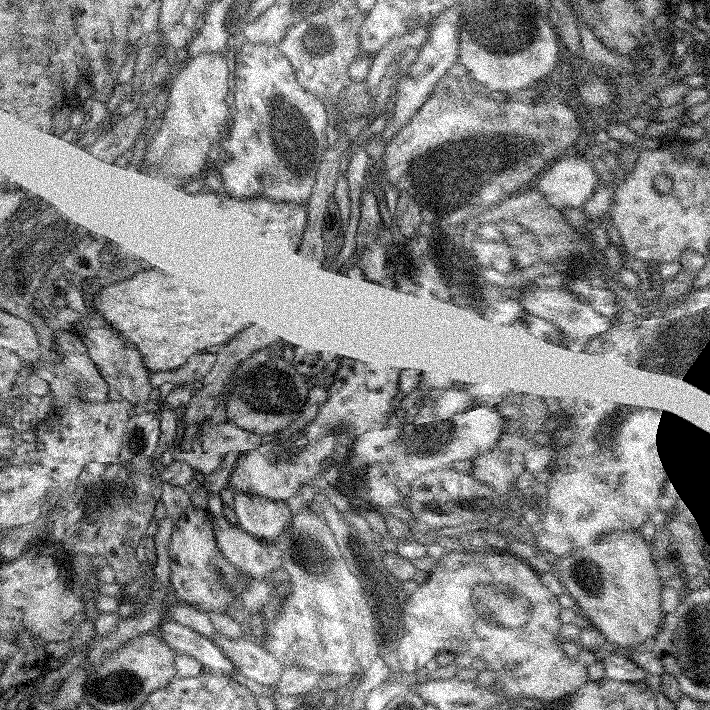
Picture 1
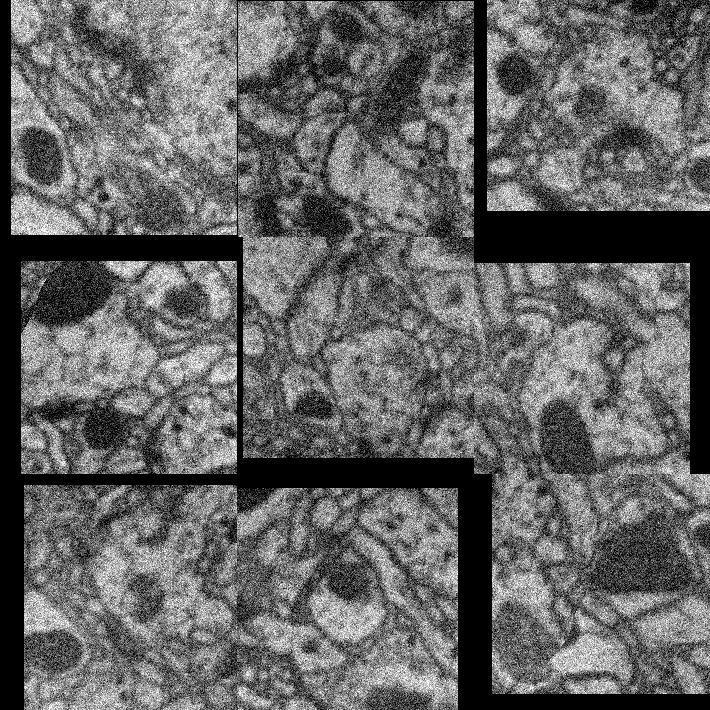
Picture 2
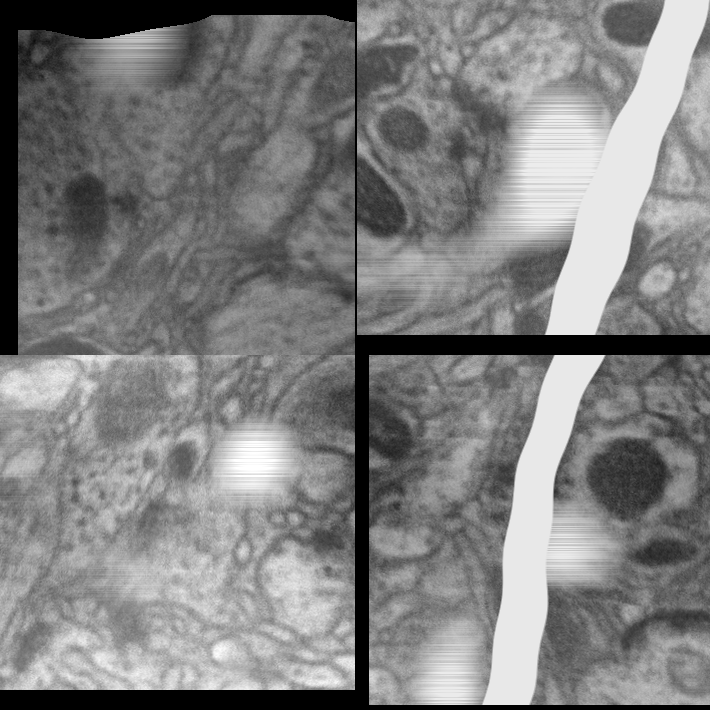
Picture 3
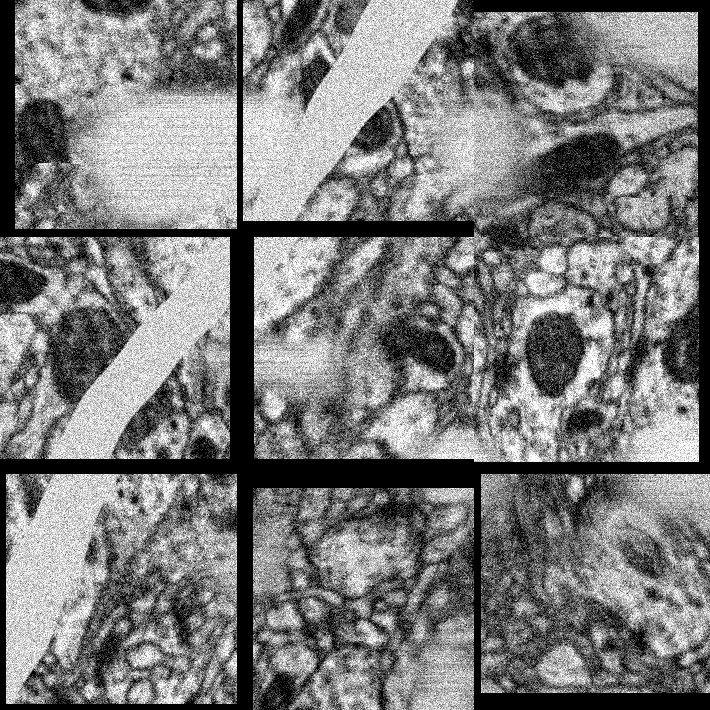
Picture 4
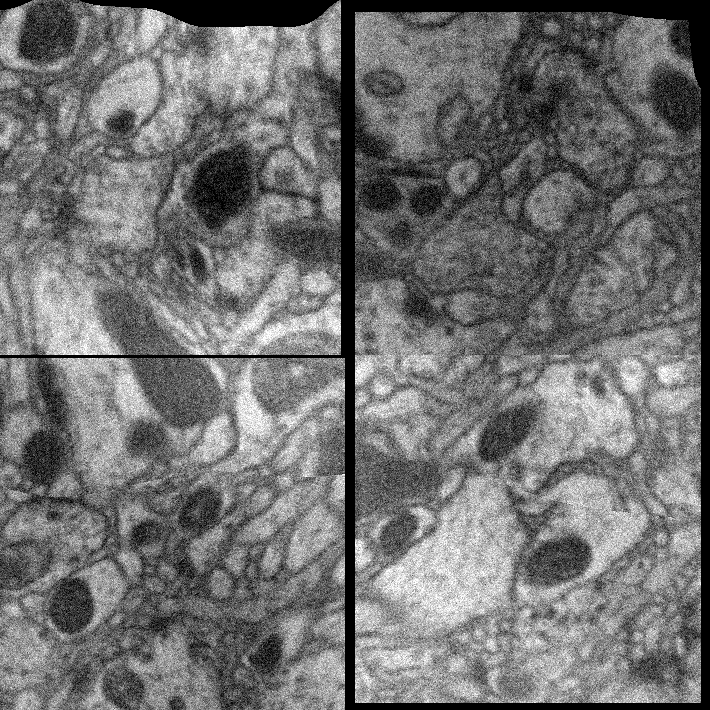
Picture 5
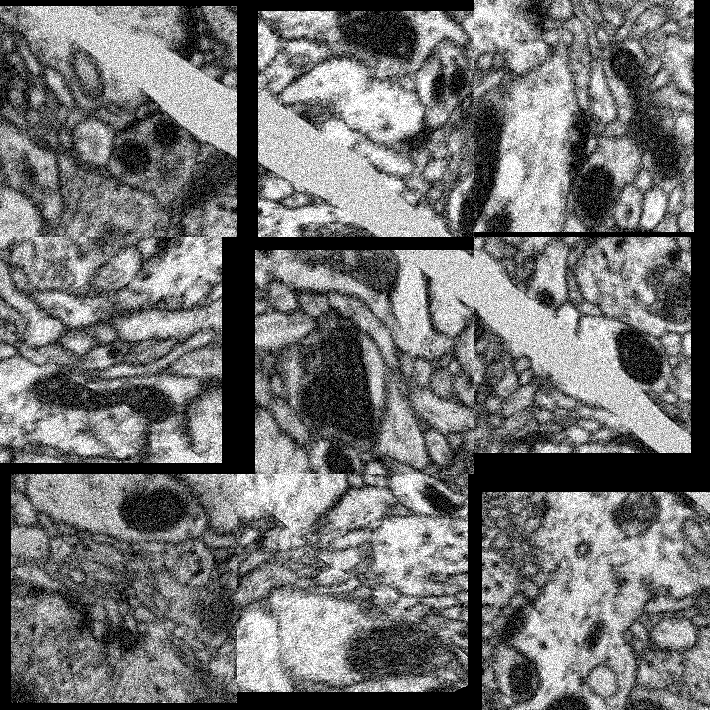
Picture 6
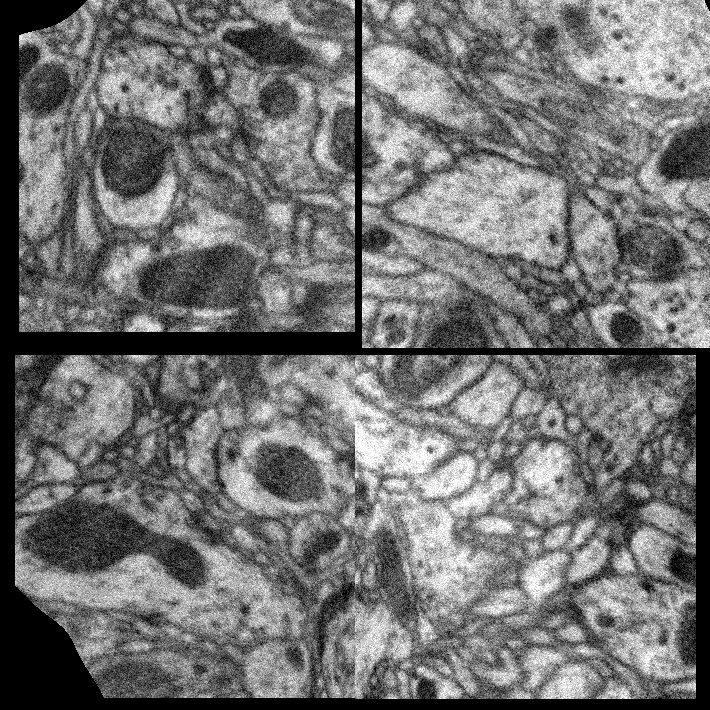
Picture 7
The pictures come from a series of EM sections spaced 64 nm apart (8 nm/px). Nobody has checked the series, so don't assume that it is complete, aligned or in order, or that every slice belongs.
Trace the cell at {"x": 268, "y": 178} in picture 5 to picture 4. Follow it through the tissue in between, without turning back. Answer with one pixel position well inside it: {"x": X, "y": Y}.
{"x": 594, "y": 265}

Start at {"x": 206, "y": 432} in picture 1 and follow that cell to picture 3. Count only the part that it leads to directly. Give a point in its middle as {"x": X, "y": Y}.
{"x": 318, "y": 476}

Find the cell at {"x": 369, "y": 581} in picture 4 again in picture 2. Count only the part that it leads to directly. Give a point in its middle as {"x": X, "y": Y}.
{"x": 199, "y": 268}

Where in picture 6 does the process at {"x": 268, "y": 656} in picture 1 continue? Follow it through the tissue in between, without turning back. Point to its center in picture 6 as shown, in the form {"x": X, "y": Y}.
{"x": 549, "y": 290}

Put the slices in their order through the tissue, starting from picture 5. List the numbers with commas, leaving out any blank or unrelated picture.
5, 6, 2, 1, 7, 3, 4

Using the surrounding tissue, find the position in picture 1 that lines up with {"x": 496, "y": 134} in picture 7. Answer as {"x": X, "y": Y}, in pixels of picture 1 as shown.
{"x": 168, "y": 178}

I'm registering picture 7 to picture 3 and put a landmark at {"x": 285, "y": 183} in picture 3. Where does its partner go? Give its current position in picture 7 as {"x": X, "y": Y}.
{"x": 400, "y": 86}

